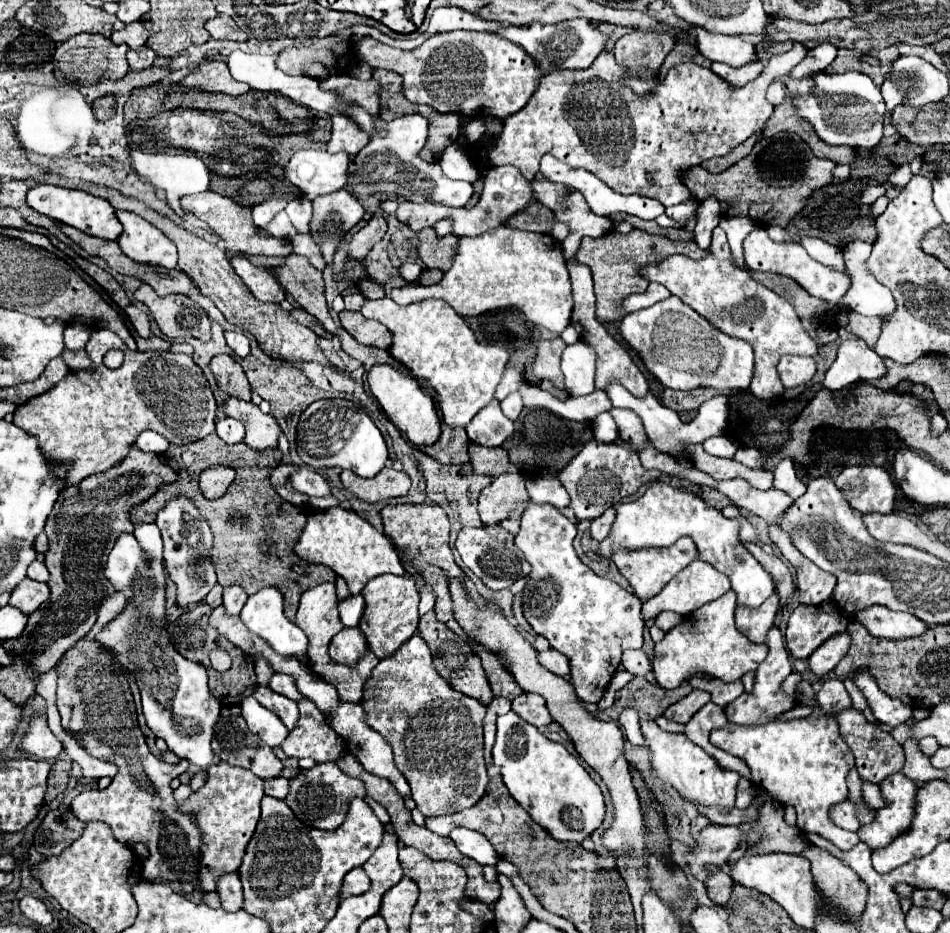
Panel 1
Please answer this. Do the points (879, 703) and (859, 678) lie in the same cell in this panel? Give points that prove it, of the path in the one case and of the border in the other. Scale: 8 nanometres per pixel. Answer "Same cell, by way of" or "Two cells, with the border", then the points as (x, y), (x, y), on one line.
Same cell, by way of (871, 690)

